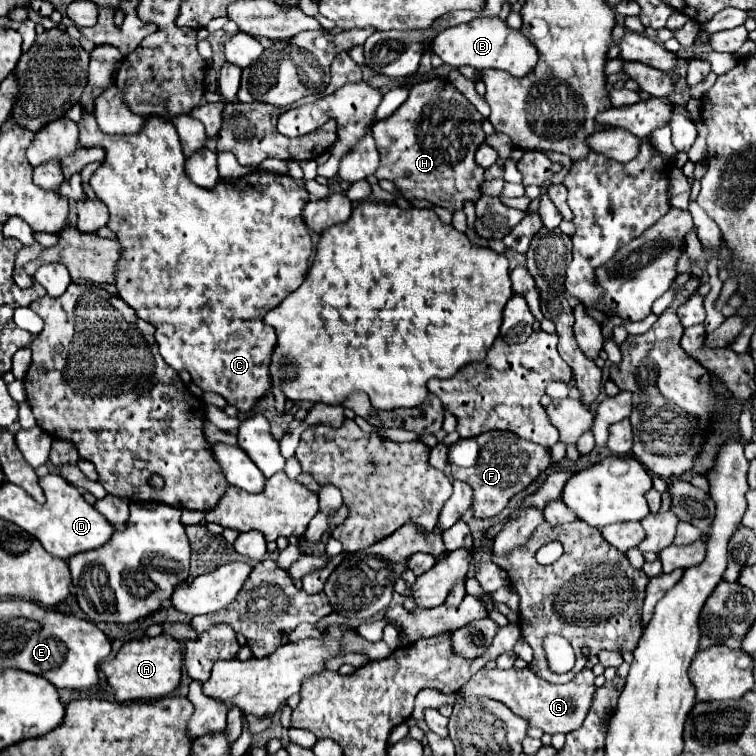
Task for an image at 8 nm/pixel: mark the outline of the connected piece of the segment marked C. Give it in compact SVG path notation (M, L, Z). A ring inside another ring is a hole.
M84 113L78 127L80 127L80 145L84 145L84 147L102 145L106 149L104 165L90 177L90 187L94 189L98 199L102 199L106 203L106 207L110 209L110 221L106 227L112 233L116 233L116 241L120 245L120 259L116 261L116 273L114 273L114 285L118 289L118 295L138 313L140 319L144 319L156 327L154 339L160 347L160 355L164 357L164 361L172 369L176 369L176 371L186 369L192 375L192 381L202 391L214 391L214 393L222 395L228 401L228 405L236 407L242 415L248 415L252 411L252 407L270 393L270 387L272 387L270 357L272 357L274 347L276 347L276 333L272 327L268 327L262 321L262 317L272 307L282 303L282 299L286 299L292 291L296 291L298 285L304 283L306 271L308 271L308 259L312 253L312 243L310 243L310 235L308 235L308 229L306 229L304 219L302 219L302 209L308 203L308 191L304 189L304 181L292 179L290 175L254 171L254 173L248 173L240 179L222 179L222 183L216 183L214 189L202 189L202 187L194 185L192 181L188 181L188 177L184 173L186 157L182 153L178 133L170 121L164 121L162 117L148 117L144 129L136 135L132 135L132 137L108 137L106 133L100 133L94 115Z

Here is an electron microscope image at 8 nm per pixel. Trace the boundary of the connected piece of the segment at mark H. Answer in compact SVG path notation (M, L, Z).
M430 79L414 85L404 105L400 105L398 111L388 119L376 123L372 127L372 133L376 139L376 149L380 153L380 167L374 175L378 179L394 181L404 199L426 199L432 205L444 207L448 211L462 209L466 201L474 203L480 199L484 169L474 161L474 153L486 139L486 133L482 131L482 115L448 79Z

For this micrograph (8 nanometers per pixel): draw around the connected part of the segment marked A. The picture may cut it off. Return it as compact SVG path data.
M166 633L132 639L124 643L116 657L102 661L100 671L114 689L116 701L150 701L156 697L166 697L178 687L182 677L182 643Z

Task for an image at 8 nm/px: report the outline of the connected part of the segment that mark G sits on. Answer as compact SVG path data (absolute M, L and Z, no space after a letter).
M528 667L522 671L508 669L480 669L468 685L462 687L464 697L476 695L476 697L490 697L496 701L502 701L508 705L516 715L524 717L530 727L540 727L544 733L570 733L576 731L582 721L586 719L590 707L592 707L592 695L594 695L594 675L590 669L582 669L572 681L564 685L552 685L542 681L536 673L532 673Z

